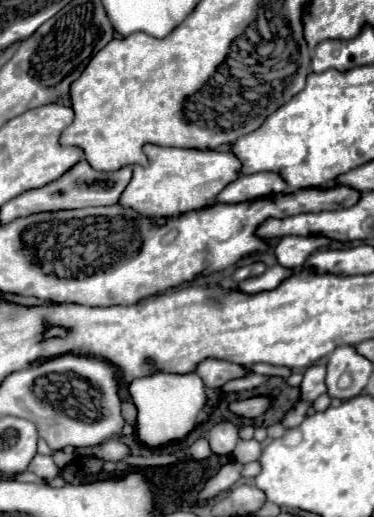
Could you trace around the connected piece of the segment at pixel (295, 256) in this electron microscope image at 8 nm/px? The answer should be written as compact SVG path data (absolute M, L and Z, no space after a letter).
M285 236L275 246L275 258L277 264L287 270L301 268L307 258L317 250L327 246L331 240L325 240L323 236Z

